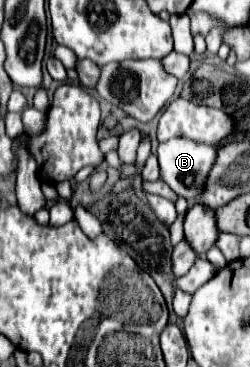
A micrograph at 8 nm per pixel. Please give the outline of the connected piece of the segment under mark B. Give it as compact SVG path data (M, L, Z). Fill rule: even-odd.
M187 138L161 142L157 148L161 180L179 196L195 200L203 190L203 182L213 166L215 154L215 146L197 144Z

